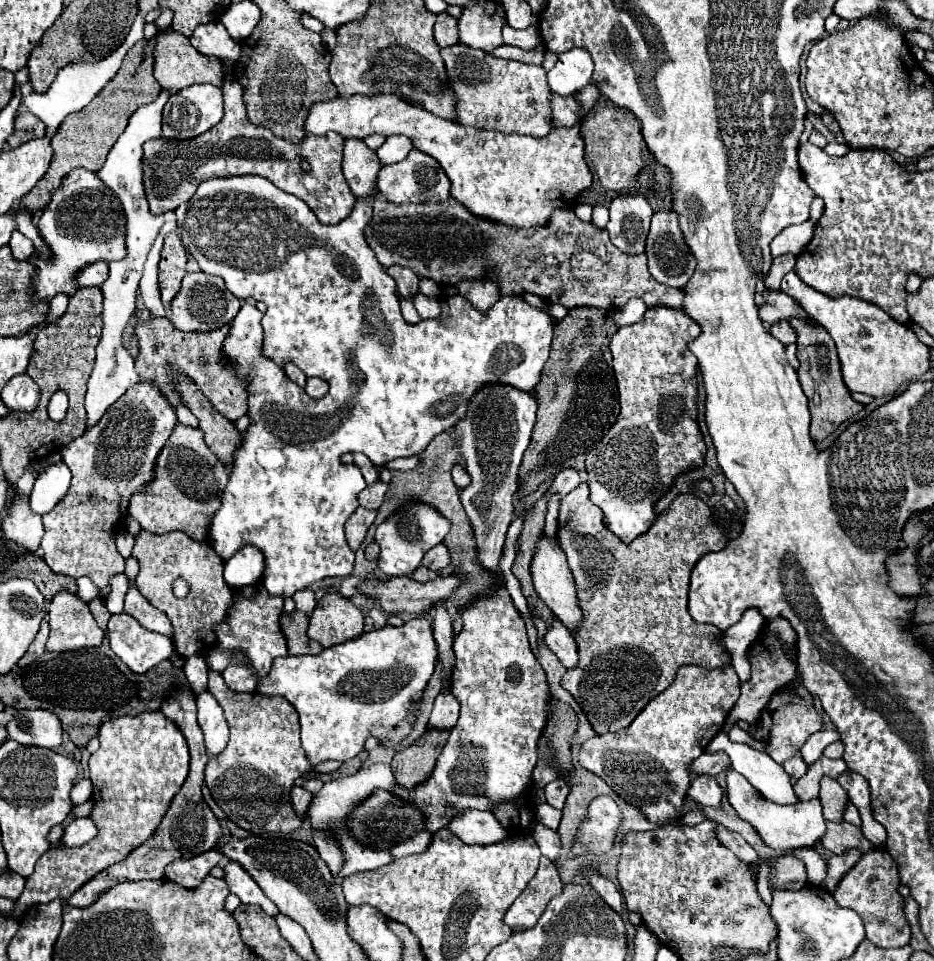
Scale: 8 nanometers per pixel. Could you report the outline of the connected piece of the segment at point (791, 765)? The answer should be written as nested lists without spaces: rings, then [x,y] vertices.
[[[795,754],[795,758],[789,758],[789,762],[783,762],[783,768],[789,776],[793,778],[801,778],[807,770],[807,764],[803,762],[803,756],[801,754]]]

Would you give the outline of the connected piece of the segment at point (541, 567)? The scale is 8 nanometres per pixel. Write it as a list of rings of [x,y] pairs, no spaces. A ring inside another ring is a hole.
[[[545,536],[539,540],[533,564],[531,564],[531,574],[533,574],[533,584],[535,584],[535,592],[539,594],[539,598],[547,604],[547,608],[555,614],[557,620],[561,620],[565,624],[565,628],[569,628],[569,632],[575,632],[579,628],[579,624],[583,622],[583,612],[579,608],[579,600],[575,594],[575,578],[571,578],[571,570],[567,566],[567,558],[563,554],[563,550],[555,544],[551,544]]]

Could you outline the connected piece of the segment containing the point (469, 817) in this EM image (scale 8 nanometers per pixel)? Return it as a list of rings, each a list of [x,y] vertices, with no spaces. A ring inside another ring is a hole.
[[[487,810],[455,812],[445,826],[465,844],[493,844],[507,838],[507,830]]]

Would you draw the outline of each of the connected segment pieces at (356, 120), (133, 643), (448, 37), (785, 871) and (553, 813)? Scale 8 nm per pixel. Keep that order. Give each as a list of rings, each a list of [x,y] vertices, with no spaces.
[[[353,94],[349,98],[335,98],[325,102],[315,102],[309,108],[309,116],[305,120],[307,134],[327,134],[337,132],[343,138],[359,138],[363,140],[369,134],[395,136],[403,134],[411,138],[413,146],[429,156],[433,156],[445,174],[451,180],[451,196],[463,202],[473,214],[481,218],[491,218],[495,222],[505,222],[509,226],[545,226],[553,208],[575,208],[575,196],[591,186],[591,170],[583,158],[583,140],[579,136],[579,124],[573,128],[557,128],[551,130],[543,138],[531,138],[521,134],[501,134],[493,130],[479,130],[471,126],[461,126],[453,120],[439,118],[421,106],[415,106],[407,100],[399,100],[393,94]]]
[[[125,612],[109,618],[107,638],[111,650],[137,674],[147,672],[173,654],[173,642],[167,636],[145,630]]]
[[[441,12],[437,14],[437,22],[435,22],[435,42],[443,48],[443,46],[451,46],[459,42],[459,34],[457,34],[457,18]]]
[[[783,854],[779,858],[769,858],[769,888],[775,890],[801,890],[807,886],[805,866],[799,858]]]
[[[543,802],[543,804],[539,804],[537,808],[535,808],[535,816],[539,818],[539,822],[541,824],[545,824],[547,828],[551,828],[551,830],[555,830],[557,832],[557,828],[559,828],[559,822],[561,822],[561,810],[557,810],[557,808],[553,808],[551,804],[547,804],[547,802]]]

